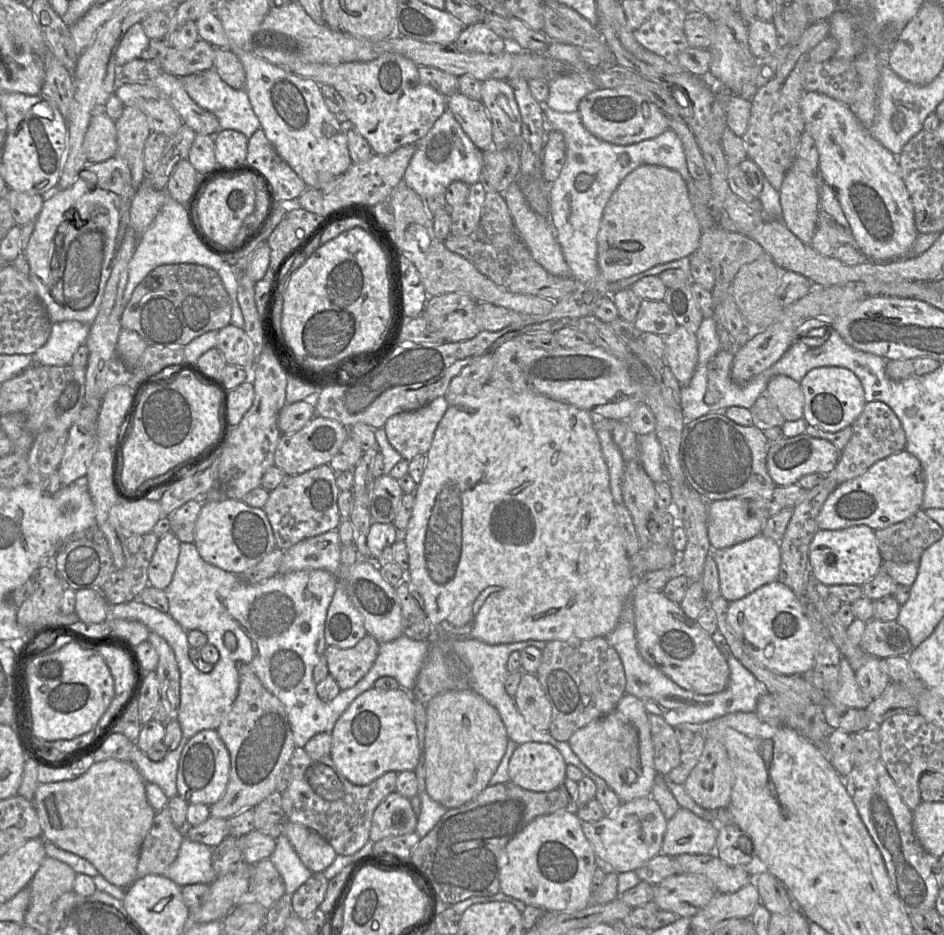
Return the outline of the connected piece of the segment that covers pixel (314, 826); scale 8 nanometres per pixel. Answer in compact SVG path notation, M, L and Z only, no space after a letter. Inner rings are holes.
M296 747L290 763L290 782L281 793L282 807L290 822L307 827L324 838L337 855L351 856L360 851L370 840L370 830L376 808L396 791L397 772L387 772L366 786L349 782L334 764L331 756L312 758L302 747Z

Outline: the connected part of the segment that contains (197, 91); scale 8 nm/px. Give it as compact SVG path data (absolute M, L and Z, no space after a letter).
M214 68L179 77L189 97L201 108L214 114L219 122L219 129L232 129L243 133L248 139L261 125L252 108L247 92L236 90L226 84Z

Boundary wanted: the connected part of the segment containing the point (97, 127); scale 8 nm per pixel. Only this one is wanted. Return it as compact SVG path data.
M96 108L85 135L85 151L88 163L105 161L117 153L117 131L103 108Z

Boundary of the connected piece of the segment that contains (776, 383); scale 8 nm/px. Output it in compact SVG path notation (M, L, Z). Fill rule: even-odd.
M777 375L771 378L765 393L786 421L796 421L803 417L804 396L800 382L785 375Z

